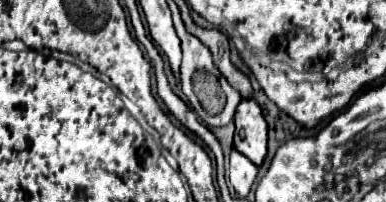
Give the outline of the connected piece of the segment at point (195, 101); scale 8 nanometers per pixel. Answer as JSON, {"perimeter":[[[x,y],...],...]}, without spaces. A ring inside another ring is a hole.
{"perimeter":[[[179,32],[179,38],[183,40],[183,60],[181,60],[181,90],[189,100],[189,106],[197,112],[197,116],[209,124],[209,126],[225,126],[233,120],[235,108],[241,102],[241,96],[235,88],[229,86],[229,82],[223,78],[223,74],[219,72],[219,68],[213,62],[213,56],[209,52],[209,48],[197,40],[195,36],[191,36],[189,32]]]}

